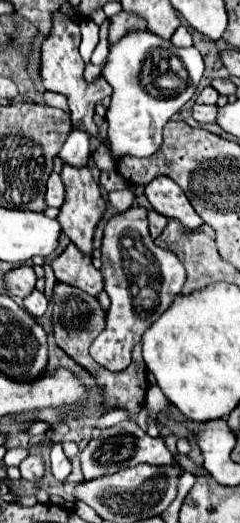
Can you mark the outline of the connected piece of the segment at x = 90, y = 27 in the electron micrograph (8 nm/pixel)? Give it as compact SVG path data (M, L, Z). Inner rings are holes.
M89 18L82 20L79 26L81 30L79 51L84 62L88 63L99 42L99 26Z

